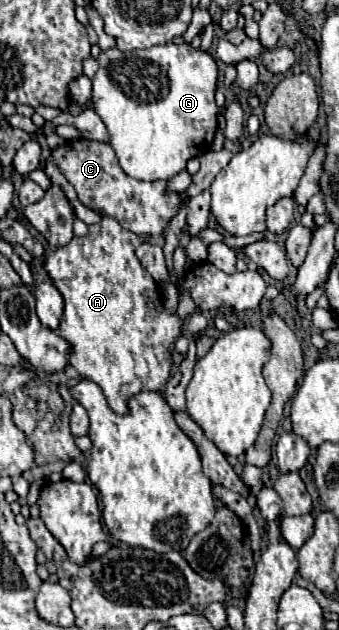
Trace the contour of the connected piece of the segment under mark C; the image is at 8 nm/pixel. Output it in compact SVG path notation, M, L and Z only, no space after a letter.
M76 140L52 150L52 162L64 172L66 180L76 188L80 202L100 214L116 218L126 230L134 234L156 236L168 228L168 222L178 212L178 194L166 194L166 182L144 182L130 178L118 164L114 150L102 142Z

